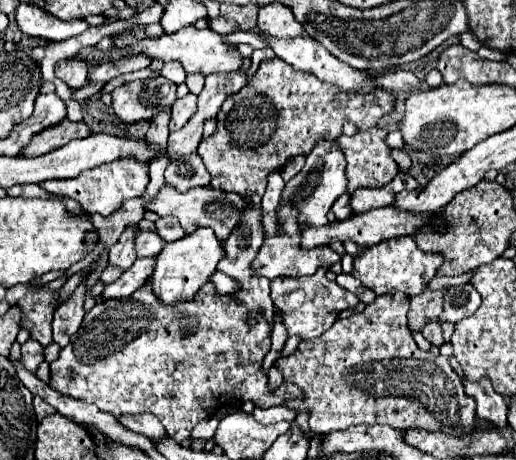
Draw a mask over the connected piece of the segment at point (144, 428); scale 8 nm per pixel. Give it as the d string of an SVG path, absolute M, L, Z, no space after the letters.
M137 414L137 416L121 416L121 424L125 424L129 430L135 430L139 434L145 434L149 440L159 442L167 438L165 430L161 428L161 422L157 418L151 418L149 414Z

